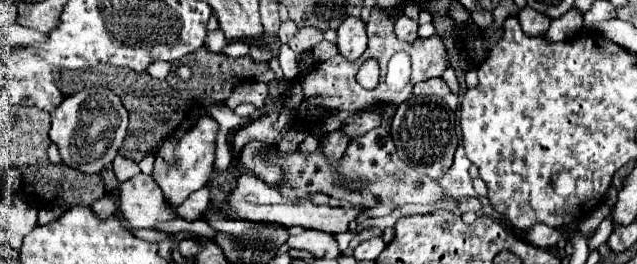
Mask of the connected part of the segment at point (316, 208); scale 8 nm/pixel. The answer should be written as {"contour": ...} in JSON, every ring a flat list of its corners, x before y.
{"contour":[[241,175,239,183,235,187,235,191,231,193,229,201,227,201,227,209,219,209,221,215,231,217,231,219,245,219,245,221,257,221,257,223,279,223,285,227,307,227,307,229,317,229,317,231,325,231,325,233,343,233,347,231,351,221,357,221,357,217,361,215,361,211,365,211,367,207,353,207,353,205,341,205,341,207,329,207,329,205,315,205,311,201,303,201,303,203,291,203,285,201,285,197,281,197,277,193,275,187,265,185,261,179,257,177,249,177,249,175]]}

